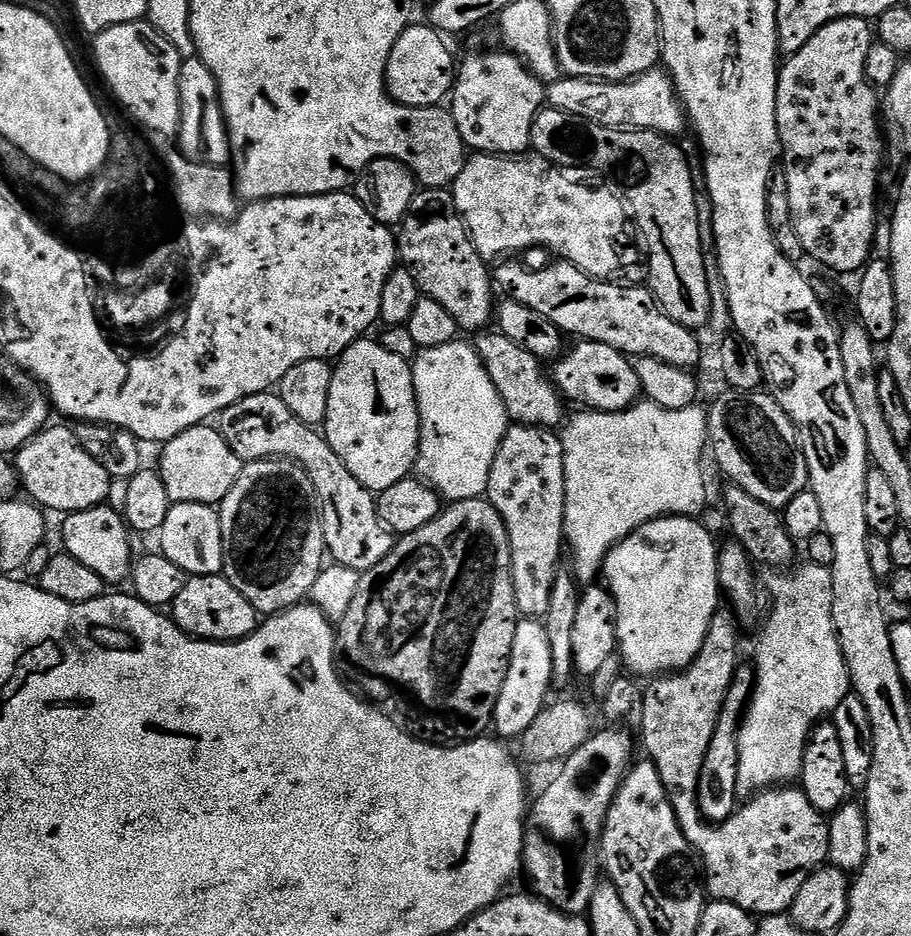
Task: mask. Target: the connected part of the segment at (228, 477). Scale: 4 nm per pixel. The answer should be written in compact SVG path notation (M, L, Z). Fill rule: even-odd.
M201 426L178 434L163 445L158 471L166 482L173 504L211 504L218 506L230 494L234 482L238 482L242 462L230 450L224 436L215 427Z

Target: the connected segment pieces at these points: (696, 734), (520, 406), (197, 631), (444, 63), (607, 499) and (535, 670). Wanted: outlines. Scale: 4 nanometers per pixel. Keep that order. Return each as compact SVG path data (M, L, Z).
M717 611L706 634L706 642L694 663L686 665L678 672L653 679L649 683L652 685L644 688L642 722L638 726L638 732L644 739L644 748L648 751L647 759L658 770L662 786L666 786L670 806L678 818L678 826L702 861L702 868L706 873L707 895L712 900L725 900L763 918L787 913L794 898L798 898L798 890L806 886L806 878L810 878L819 868L829 863L830 830L825 813L814 810L814 806L810 806L810 798L806 798L806 794L796 786L773 786L755 793L745 808L744 805L737 807L735 816L721 824L709 824L700 812L698 780L702 774L706 750L710 750L710 738L714 734L718 714L724 705L724 695L741 659L739 630L741 631L738 621L731 611Z
M488 330L477 335L474 347L480 355L480 361L486 366L498 394L504 399L509 421L553 430L559 429L565 423L566 401L555 383L549 377L548 380L544 377L544 372L540 369L543 368L542 361L539 358L522 350L522 346L510 342L510 338L506 338L498 330Z
M224 575L193 576L182 586L178 598L170 605L170 615L188 636L198 640L241 640L262 623L261 613Z
M424 22L409 24L398 42L394 42L384 80L388 83L389 96L397 104L411 108L435 108L449 99L458 75L458 59L447 42L445 33Z
M642 400L634 404L626 411L620 412L598 412L595 410L586 410L582 414L572 417L565 423L561 433L563 442L564 461L566 462L566 510L564 511L564 534L567 547L572 548L571 571L574 573L577 581L584 586L592 586L597 583L598 577L604 570L604 559L608 557L608 551L614 545L619 544L621 540L631 536L633 532L641 528L648 521L656 520L660 516L690 516L699 517L708 498L704 470L701 466L702 458L706 456L708 448L708 413L705 407L695 404L690 407L684 407L680 411L666 410L665 407L658 406L649 400Z
M521 619L516 625L506 682L502 682L502 694L498 694L498 702L496 703L494 732L497 737L512 742L515 736L516 739L523 737L524 732L530 730L534 718L538 718L538 714L543 712L549 703L548 691L553 691L554 688L552 683L553 670L554 658L552 657L547 629L544 628L539 619Z

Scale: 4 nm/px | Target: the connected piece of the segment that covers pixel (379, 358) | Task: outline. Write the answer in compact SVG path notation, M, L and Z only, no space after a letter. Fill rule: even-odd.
M369 338L355 340L335 361L330 384L330 406L322 425L328 445L342 458L346 470L369 488L379 494L398 482L409 479L420 455L420 407L416 401L416 387L412 377L412 364L390 354L383 343L376 344Z

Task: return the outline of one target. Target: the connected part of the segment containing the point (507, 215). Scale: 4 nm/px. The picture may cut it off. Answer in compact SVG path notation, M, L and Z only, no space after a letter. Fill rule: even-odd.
M473 155L451 185L460 216L481 256L504 258L526 248L547 248L561 252L567 263L597 280L634 275L636 267L641 267L642 252L628 237L630 212L625 201L604 188L587 188L571 180L550 160L524 159L528 158Z

